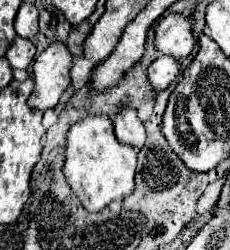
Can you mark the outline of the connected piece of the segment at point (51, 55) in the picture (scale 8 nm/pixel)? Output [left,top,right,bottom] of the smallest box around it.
[28,42,72,112]

